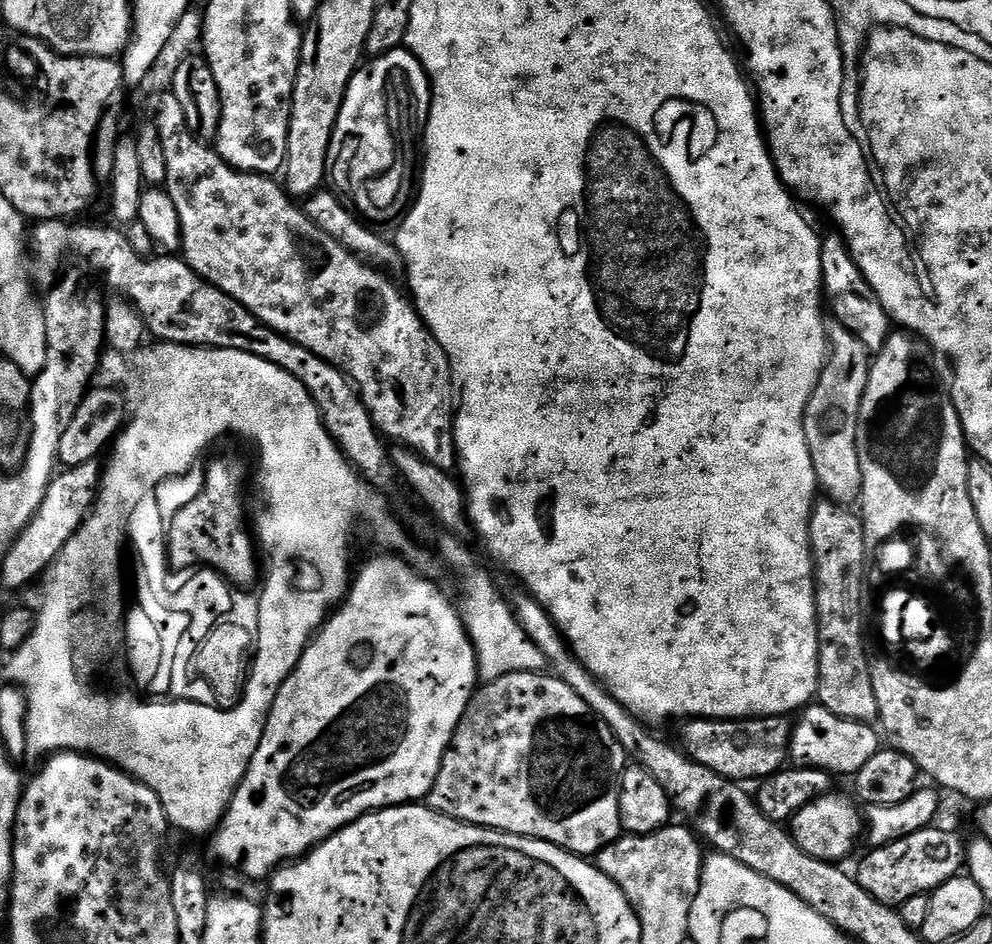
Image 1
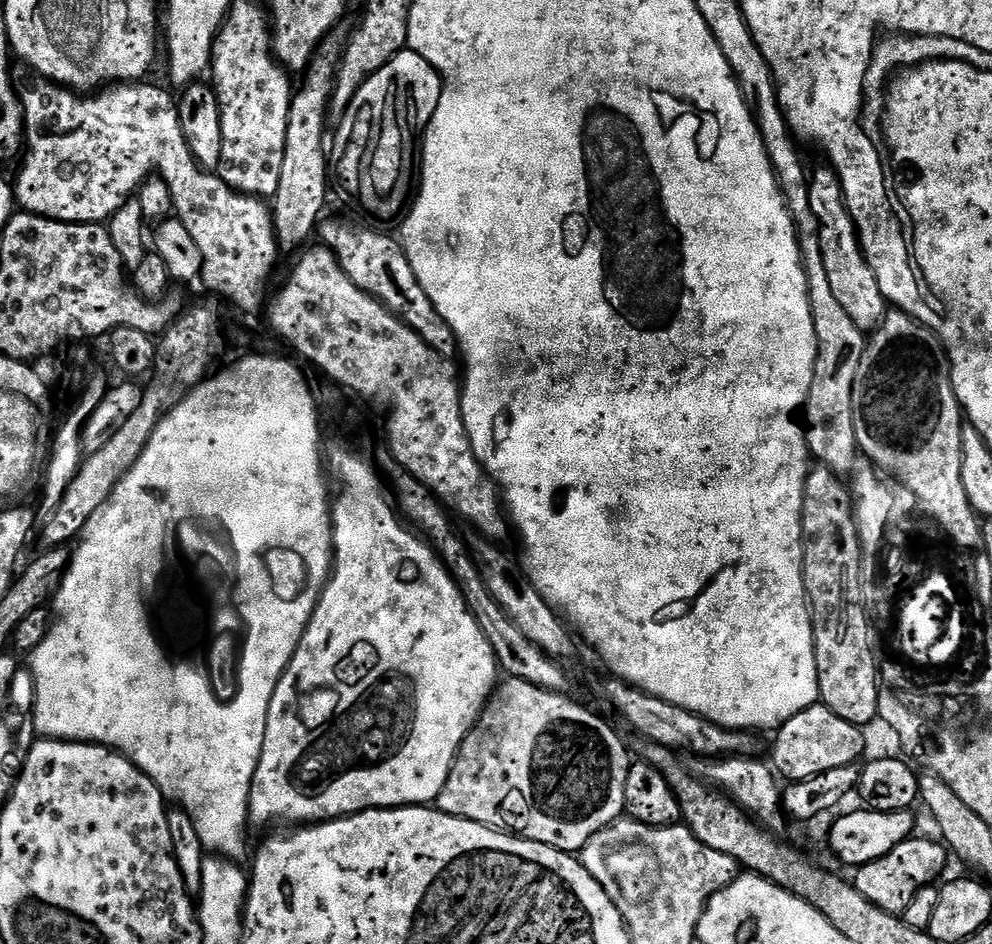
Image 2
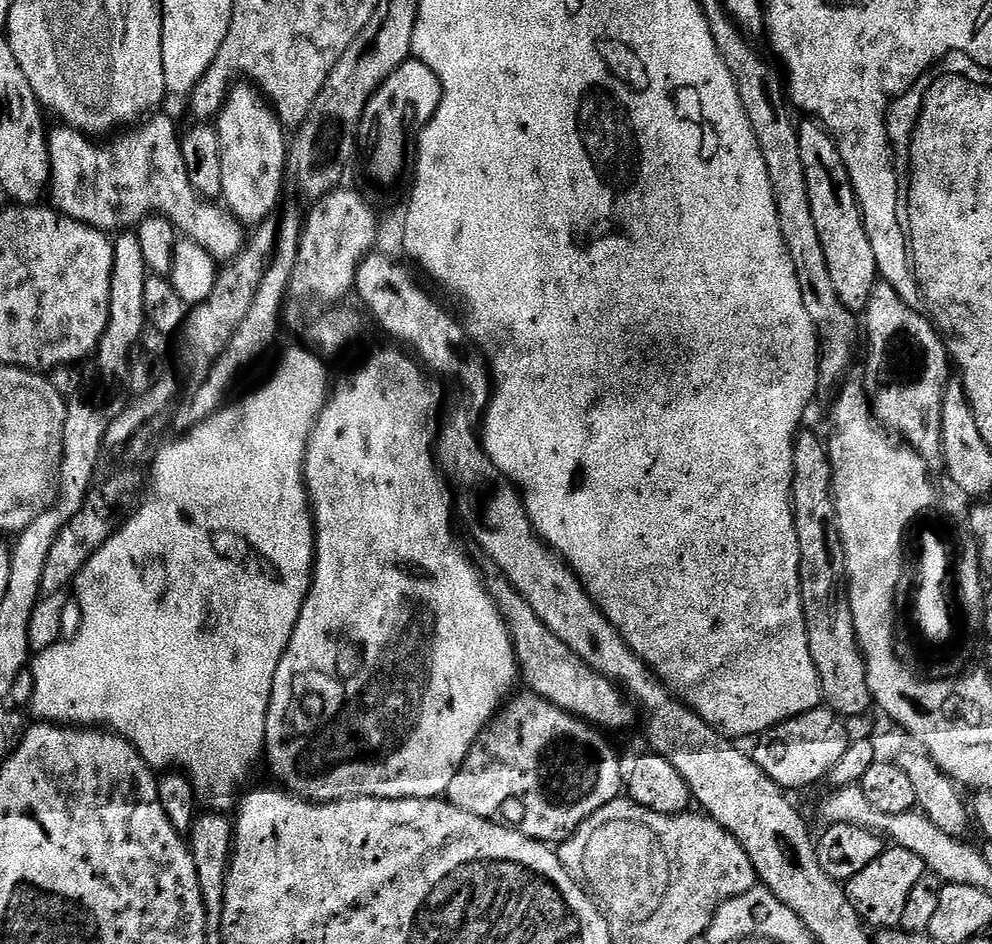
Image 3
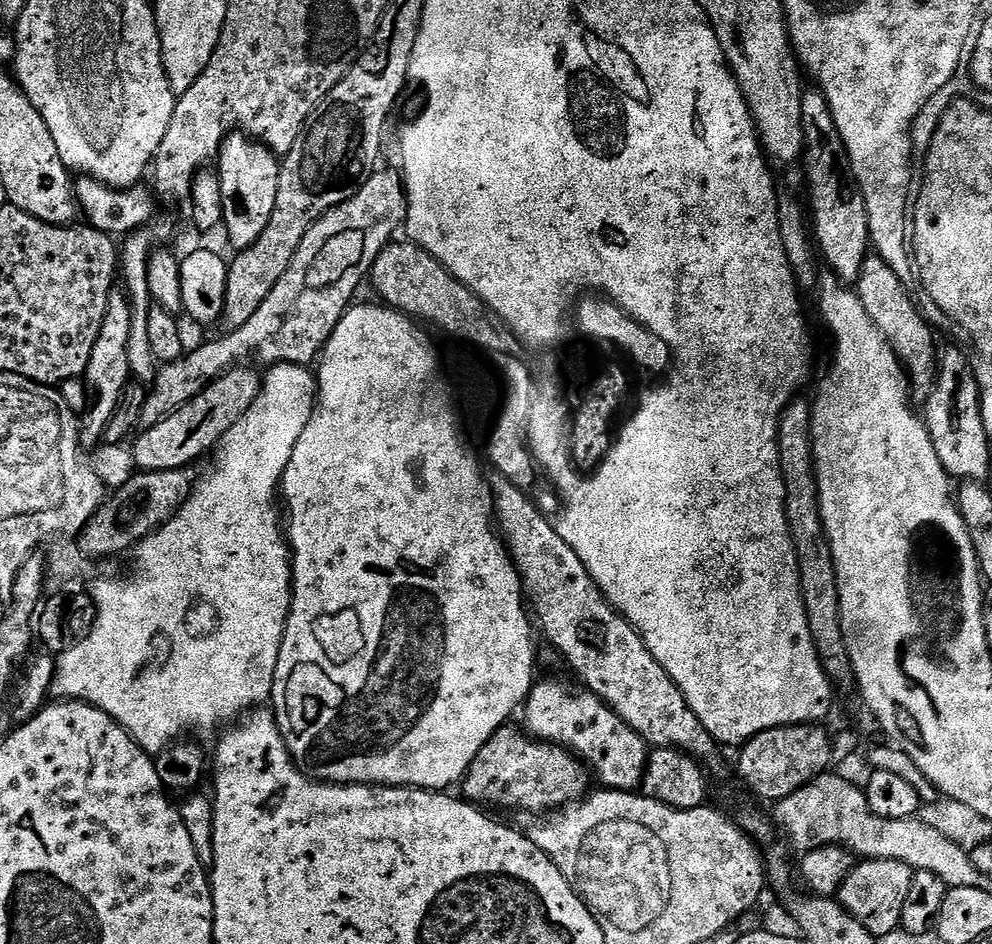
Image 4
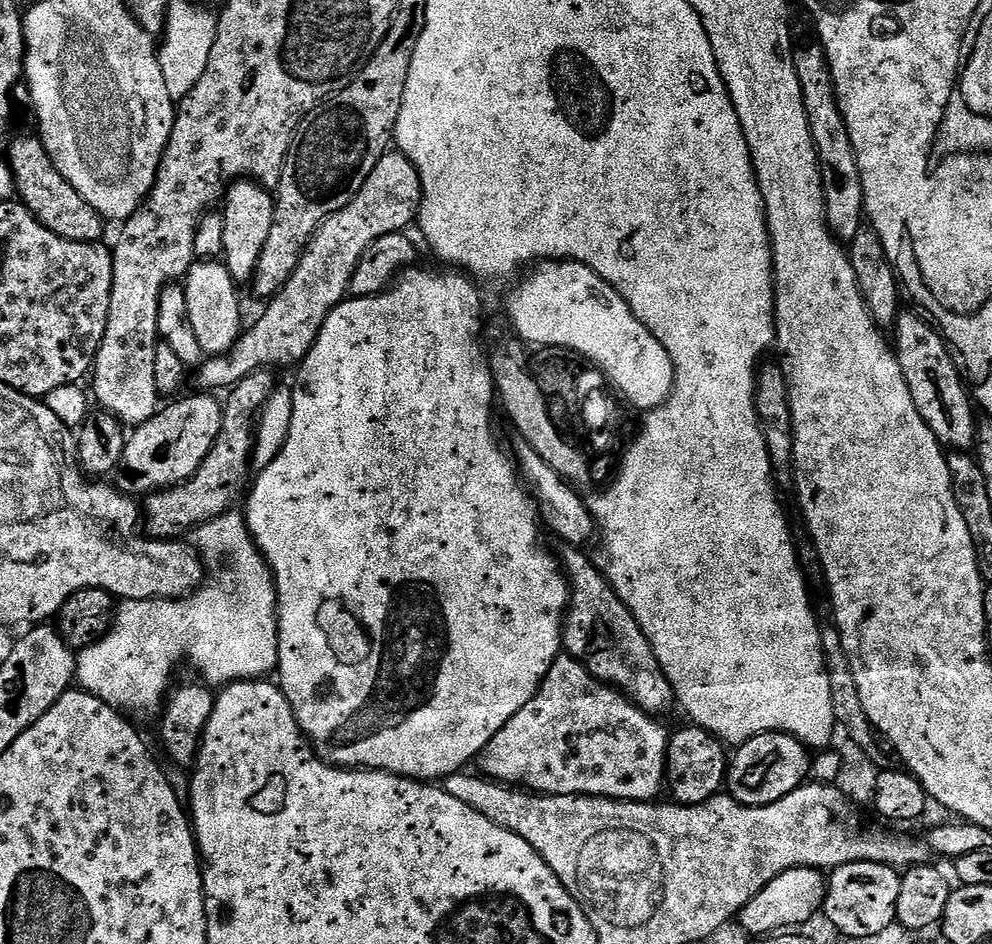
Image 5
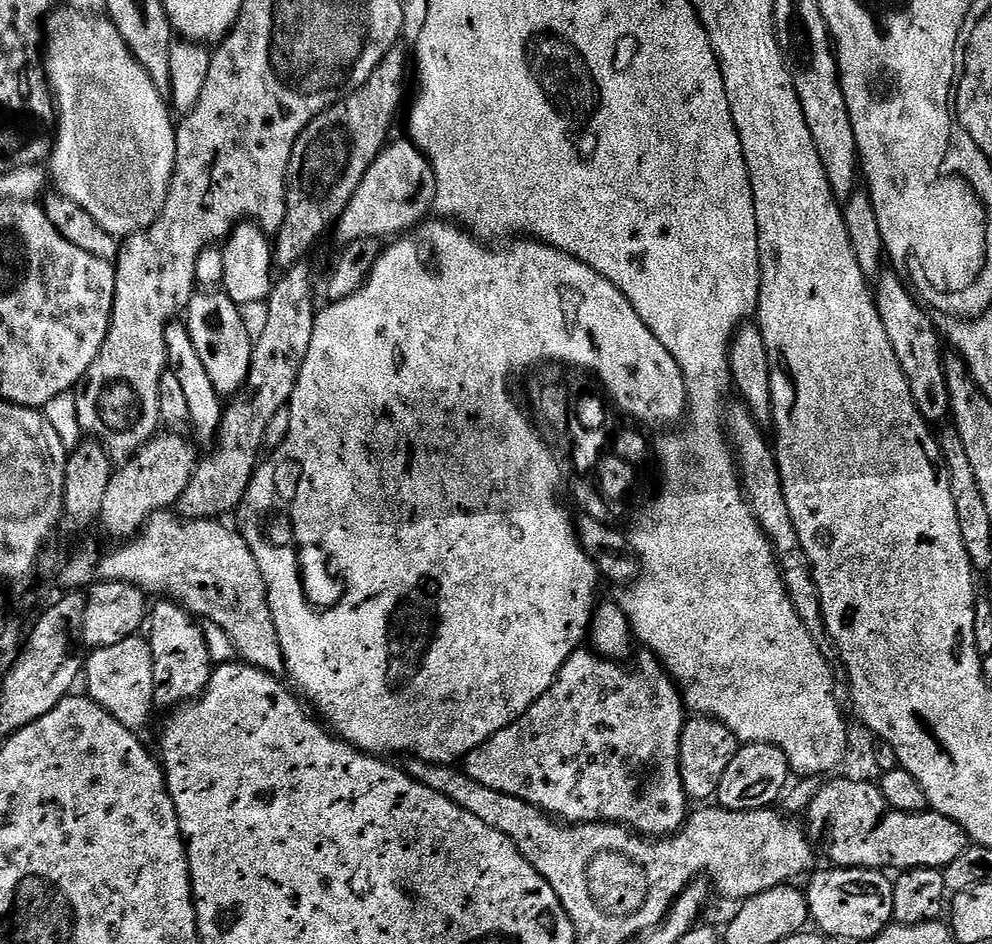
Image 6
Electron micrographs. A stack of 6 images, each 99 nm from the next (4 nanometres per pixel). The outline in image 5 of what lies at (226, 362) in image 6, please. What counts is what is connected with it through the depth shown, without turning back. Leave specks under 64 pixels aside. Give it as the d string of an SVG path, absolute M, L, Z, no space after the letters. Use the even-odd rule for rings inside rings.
M219 259L200 260L193 263L189 268L187 276L182 281L184 293L186 294L186 307L190 309L190 322L194 325L194 334L198 338L198 346L208 356L222 356L235 346L242 335L240 328L240 296L236 293L237 281L233 280L228 273L228 268Z

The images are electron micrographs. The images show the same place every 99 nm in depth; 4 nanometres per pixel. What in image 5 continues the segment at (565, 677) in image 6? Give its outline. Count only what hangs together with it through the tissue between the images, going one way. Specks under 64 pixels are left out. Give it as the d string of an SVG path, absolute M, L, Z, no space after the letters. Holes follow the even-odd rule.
M562 654L550 666L546 678L540 683L539 690L534 694L534 698L530 698L530 702L526 702L526 706L522 706L522 710L518 710L518 714L514 714L514 718L510 718L510 722L506 722L506 726L502 726L502 730L498 730L498 734L494 734L494 738L490 738L490 742L480 751L478 765L480 764L481 769L479 768L479 771L489 780L509 786L519 786L521 789L542 796L601 796L607 800L633 800L639 804L652 802L659 797L656 795L660 791L662 793L665 791L668 774L666 762L668 761L670 732L669 729L664 729L660 723L661 721L657 717L648 715L637 704L633 704L619 688L613 688L610 684L596 680L594 674L590 674L590 670L586 670L586 666L582 666L571 656Z

